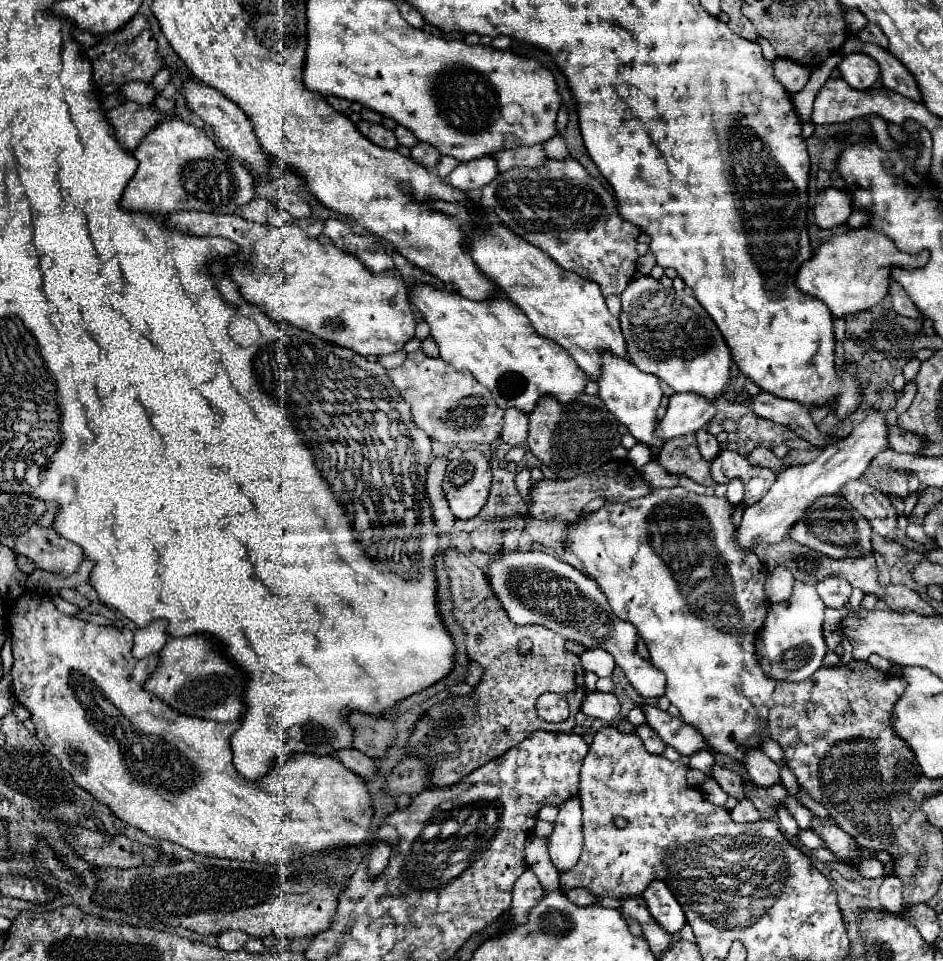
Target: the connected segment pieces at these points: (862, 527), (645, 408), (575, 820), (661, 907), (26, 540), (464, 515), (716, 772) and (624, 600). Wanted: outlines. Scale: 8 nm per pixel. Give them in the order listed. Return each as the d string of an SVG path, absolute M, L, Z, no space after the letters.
M837 494L819 496L809 508L809 512L805 512L805 516L791 526L789 538L817 552L825 552L833 558L863 556L871 552L871 524L843 496Z
M605 352L605 356L601 356L601 360L603 360L603 374L597 380L599 398L605 402L609 412L617 418L617 422L621 426L625 426L637 442L649 446L653 458L659 458L659 452L663 450L663 444L665 444L665 440L655 434L655 428L659 424L657 408L663 398L659 380L653 374L641 372L637 366L633 366L627 360L621 360L619 356L609 356L609 352Z
M575 796L559 808L555 820L555 832L549 838L549 854L557 872L569 872L581 854L583 832L581 832L581 802Z
M655 880L653 884L649 884L647 890L643 892L643 898L645 898L647 908L653 914L653 918L667 932L675 934L685 926L685 914L683 914L679 902L675 900L675 896L671 894L671 890L665 886L665 882Z
M31 526L27 532L23 532L17 538L13 552L29 558L39 570L59 576L73 574L83 562L83 552L77 548L77 544L57 536L51 528L41 526Z
M465 450L461 458L449 462L443 492L455 518L469 520L479 514L489 498L491 480L489 458L479 450Z
M715 766L713 768L713 778L717 780L717 784L733 798L737 800L743 800L745 794L743 794L743 780L739 778L739 774L731 772L731 770L725 770L721 766Z
M659 488L653 490L649 496L637 498L637 500L629 500L623 504L605 504L601 510L597 510L595 514L591 514L587 520L583 522L575 522L569 526L567 530L567 542L565 542L565 550L573 550L581 562L585 564L585 572L599 584L599 588L603 590L603 594L607 596L613 614L619 620L625 620L629 624L633 624L637 628L637 634L643 638L643 642L647 644L651 662L661 668L661 672L665 672L667 676L667 690L665 696L671 700L673 706L677 706L681 710L681 716L685 722L693 722L697 728L701 728L701 732L705 732L705 736L709 736L711 748L727 754L731 758L735 758L737 762L743 762L743 756L747 750L751 748L759 748L763 738L769 736L769 726L767 726L767 718L769 718L769 710L773 706L773 684L775 680L767 678L759 666L757 654L755 654L755 638L757 632L761 630L767 610L769 610L769 602L763 590L765 578L767 578L767 568L759 562L759 558L753 552L741 552L737 548L737 542L733 540L733 532L735 526L731 522L731 512L735 510L735 506L731 506L727 502L727 498L717 498L717 496L699 496L693 492L687 492L685 488Z

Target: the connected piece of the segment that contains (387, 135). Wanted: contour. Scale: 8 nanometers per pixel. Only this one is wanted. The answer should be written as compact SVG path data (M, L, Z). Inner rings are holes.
M361 120L361 122L357 124L357 130L359 130L365 138L369 138L373 144L377 144L377 146L381 146L381 148L395 150L395 148L399 146L395 134L393 134L391 130L385 130L381 124L371 124L371 122Z

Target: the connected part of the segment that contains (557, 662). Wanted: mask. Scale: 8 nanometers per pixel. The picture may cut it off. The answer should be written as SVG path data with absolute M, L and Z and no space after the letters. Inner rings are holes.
M449 548L443 560L451 578L455 618L463 628L469 628L467 648L475 650L473 658L475 662L481 662L485 674L483 680L473 688L473 694L433 706L411 736L409 754L419 754L433 764L429 788L457 784L457 780L487 764L489 760L501 758L507 750L515 748L535 730L573 732L575 714L579 712L585 696L585 670L579 656L565 650L563 636L557 636L553 630L539 624L513 624L493 588L489 586L485 572L471 564L459 550ZM523 638L533 642L529 654L519 654L519 642ZM545 692L557 692L567 698L571 716L565 722L545 722L537 714L535 702Z

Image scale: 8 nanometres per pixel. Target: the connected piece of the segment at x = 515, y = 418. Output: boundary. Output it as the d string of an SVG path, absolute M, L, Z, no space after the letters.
M507 410L505 412L505 426L501 432L503 442L507 442L511 446L525 442L527 440L527 426L529 426L529 418L523 412Z

